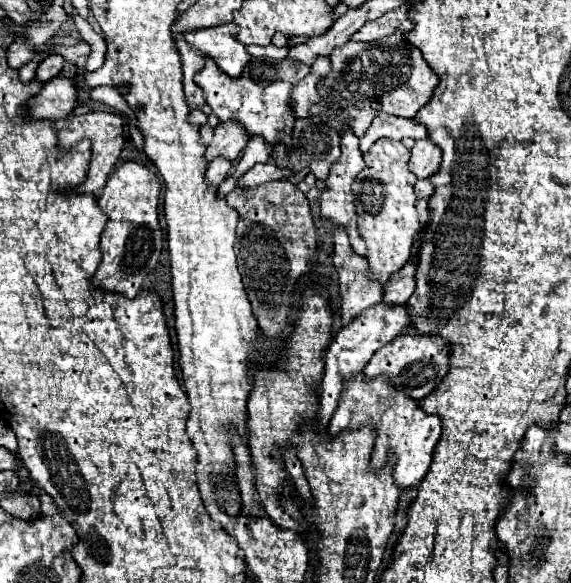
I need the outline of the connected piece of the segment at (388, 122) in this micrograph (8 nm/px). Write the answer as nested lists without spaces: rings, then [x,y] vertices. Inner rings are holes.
[[[378,115],[378,119],[374,119],[374,123],[368,127],[366,135],[360,139],[360,151],[366,153],[374,141],[378,139],[404,139],[404,137],[412,137],[412,139],[426,139],[426,127],[422,127],[422,123],[416,123],[414,119],[404,119],[404,117],[392,117],[392,115]]]

